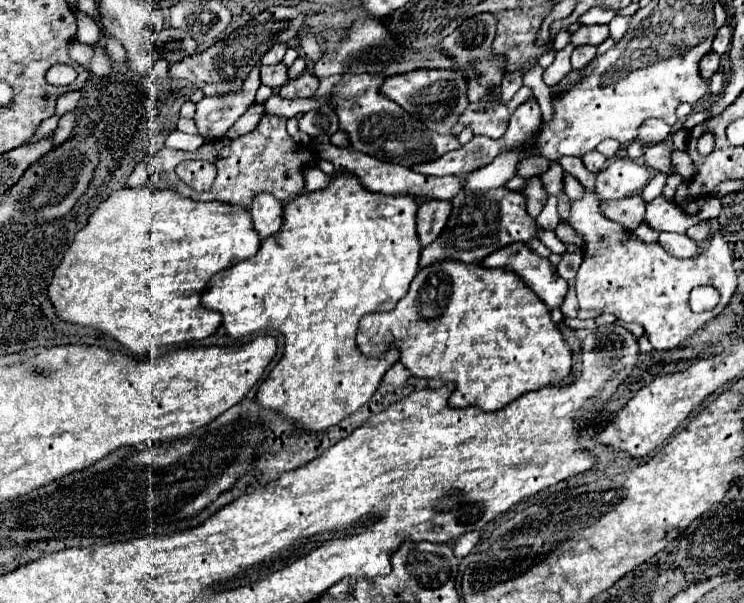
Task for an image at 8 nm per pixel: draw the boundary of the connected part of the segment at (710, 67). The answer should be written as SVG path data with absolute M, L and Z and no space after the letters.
M708 52L700 62L700 72L702 72L702 76L706 78L706 80L710 80L712 78L712 74L714 72L718 72L718 68L720 68L720 54L716 54L716 52Z

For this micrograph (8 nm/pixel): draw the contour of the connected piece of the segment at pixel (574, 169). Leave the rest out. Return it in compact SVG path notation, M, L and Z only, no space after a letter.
M562 156L562 158L558 158L558 162L560 162L560 166L564 168L564 172L572 174L572 176L574 176L576 180L580 180L584 186L592 186L594 174L584 168L582 158L578 158L578 156Z

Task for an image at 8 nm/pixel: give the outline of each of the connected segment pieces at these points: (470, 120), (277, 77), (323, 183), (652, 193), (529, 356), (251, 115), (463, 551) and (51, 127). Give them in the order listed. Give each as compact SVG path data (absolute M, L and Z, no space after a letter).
M522 86L508 104L490 102L488 108L484 108L484 110L478 110L478 106L470 106L460 116L460 126L456 126L454 136L460 134L464 124L468 124L474 134L482 134L482 136L488 136L488 138L500 138L506 132L510 116L514 114L514 110L520 104L524 104L530 96L532 96L532 90L528 86Z
M282 62L274 66L260 66L260 80L270 88L284 86L288 80L288 66L284 66Z
M319 167L308 168L308 174L306 174L306 190L310 190L310 192L312 190L322 190L328 186L330 180L331 176L326 175Z
M658 172L648 184L646 184L646 188L644 188L644 192L642 192L642 196L644 196L644 200L646 202L650 202L652 198L656 198L656 196L660 196L662 194L662 188L664 188L664 184L666 184L666 174L664 172Z
M438 262L422 268L410 284L408 294L386 314L366 314L360 320L356 335L360 352L368 358L380 358L388 348L400 352L400 362L416 378L438 378L454 384L448 400L452 408L478 406L480 410L500 410L524 392L558 384L570 374L572 350L564 342L560 330L550 320L550 310L526 284L506 272L490 270L480 264L460 266L460 262Z
M254 104L252 105L237 121L236 123L224 134L224 136L221 136L220 138L214 138L214 140L218 139L224 139L224 138L236 138L238 136L247 134L248 132L252 131L260 121L260 118L264 115L264 105L262 104Z
M466 532L466 534L462 534L462 536L454 542L454 554L456 554L458 558L468 556L468 554L472 552L472 548L478 544L478 540L480 540L480 534L478 534L478 532Z
M54 114L54 116L50 116L50 118L46 118L46 120L38 126L38 130L36 130L36 134L30 138L30 142L36 142L38 138L48 136L50 132L54 132L54 130L56 130L56 124L58 124L58 116L56 116L56 114Z

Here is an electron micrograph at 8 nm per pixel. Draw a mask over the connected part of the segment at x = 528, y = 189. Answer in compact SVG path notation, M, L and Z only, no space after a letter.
M538 178L526 180L526 186L524 186L520 192L522 192L524 198L526 198L526 210L528 210L528 214L530 214L532 218L536 218L536 216L542 212L544 204L546 204L546 198L548 198L548 194L546 194L544 188L542 188L542 182L540 182Z

